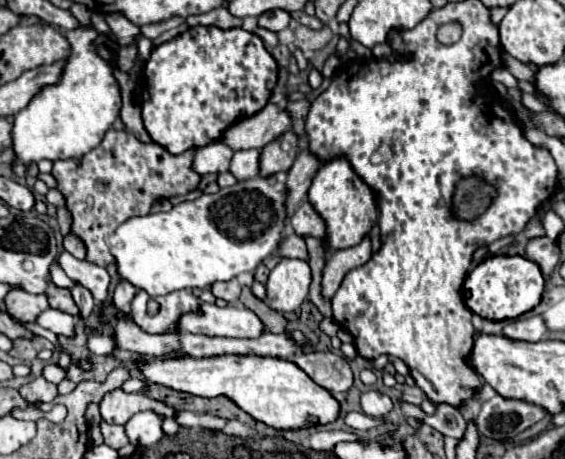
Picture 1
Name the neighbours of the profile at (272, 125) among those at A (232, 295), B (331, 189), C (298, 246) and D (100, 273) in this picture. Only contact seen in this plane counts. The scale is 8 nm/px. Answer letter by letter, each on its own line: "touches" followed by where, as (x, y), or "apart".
A: apart
B: apart
C: apart
D: apart

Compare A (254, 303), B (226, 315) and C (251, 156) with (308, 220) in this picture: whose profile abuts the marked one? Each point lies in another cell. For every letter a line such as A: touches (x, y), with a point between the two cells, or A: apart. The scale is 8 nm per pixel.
A: apart
B: apart
C: apart

